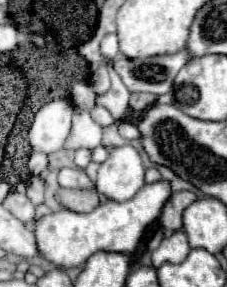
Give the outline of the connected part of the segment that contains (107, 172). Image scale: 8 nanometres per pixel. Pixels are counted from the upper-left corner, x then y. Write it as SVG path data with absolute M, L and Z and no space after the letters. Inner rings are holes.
M117 146L101 164L95 188L109 200L125 202L143 188L143 174L139 152L133 146Z

